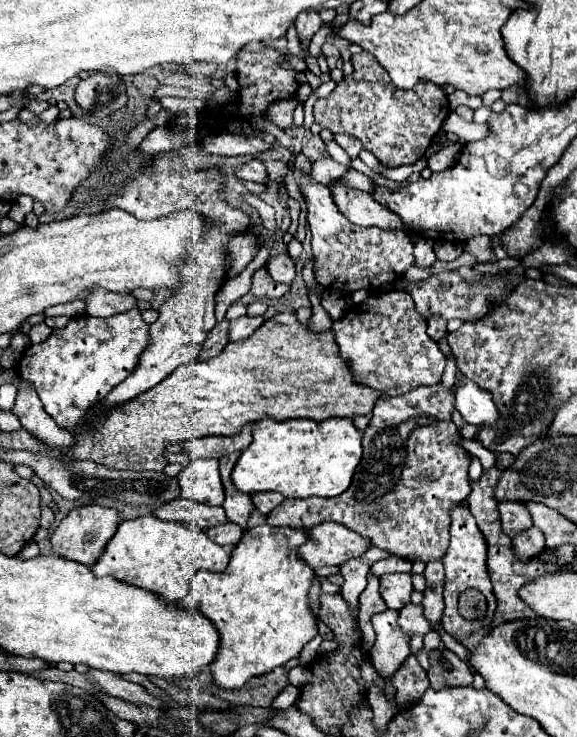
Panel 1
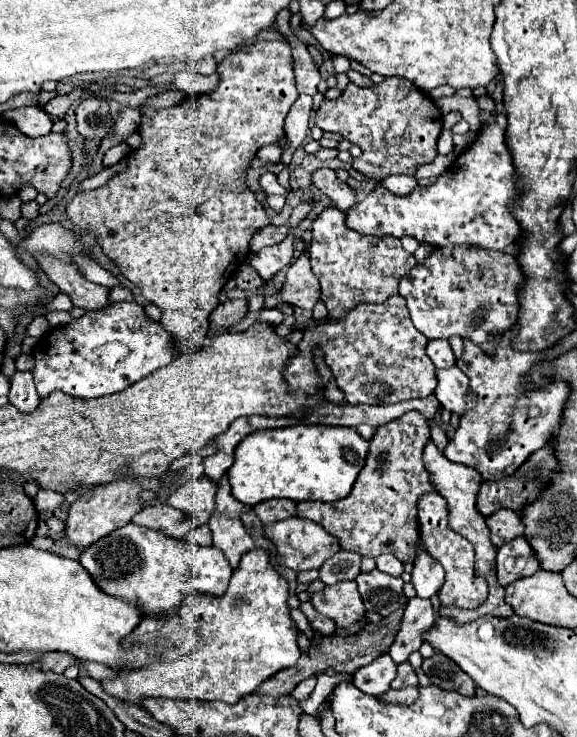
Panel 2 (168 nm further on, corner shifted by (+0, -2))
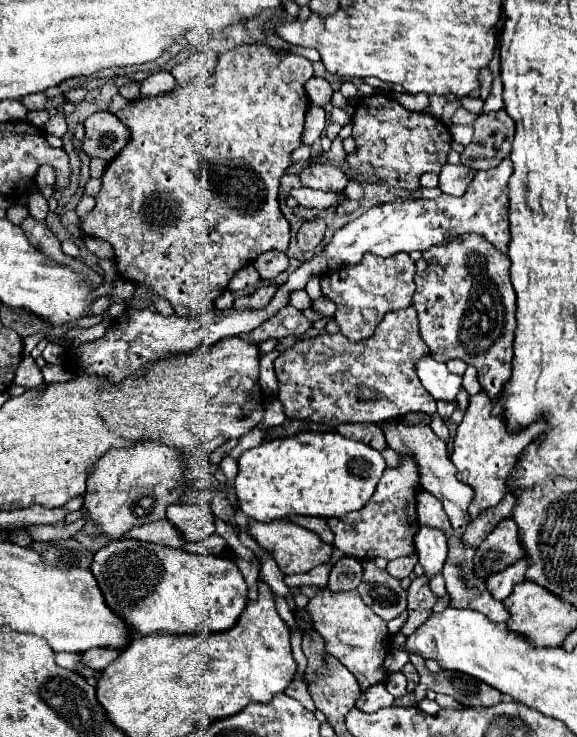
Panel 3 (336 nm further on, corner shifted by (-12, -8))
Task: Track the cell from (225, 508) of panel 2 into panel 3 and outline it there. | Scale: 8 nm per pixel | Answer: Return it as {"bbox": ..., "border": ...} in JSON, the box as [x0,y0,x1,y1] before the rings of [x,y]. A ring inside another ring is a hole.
{"bbox":[236,559,260,601],"border":[[[236,559],[246,583],[248,583],[248,599],[250,601],[256,601],[258,597],[258,569],[260,569],[260,559],[248,563],[248,561],[242,561],[242,559]]]}

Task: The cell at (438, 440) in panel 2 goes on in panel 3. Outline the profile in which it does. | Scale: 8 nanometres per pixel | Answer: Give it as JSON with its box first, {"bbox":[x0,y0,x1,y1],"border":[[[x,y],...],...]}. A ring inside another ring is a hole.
{"bbox":[274,307,449,439],"border":[[[414,307],[388,313],[384,321],[376,327],[374,335],[362,343],[350,343],[342,333],[336,335],[322,333],[314,339],[300,339],[274,359],[274,373],[278,379],[278,399],[284,405],[286,417],[324,423],[330,427],[338,427],[340,423],[364,423],[364,421],[382,423],[384,419],[394,419],[398,415],[416,411],[430,417],[430,427],[440,439],[448,439],[449,430],[442,417],[438,415],[436,401],[416,379],[414,365],[416,357],[420,355],[428,355],[428,347],[420,339]]]}

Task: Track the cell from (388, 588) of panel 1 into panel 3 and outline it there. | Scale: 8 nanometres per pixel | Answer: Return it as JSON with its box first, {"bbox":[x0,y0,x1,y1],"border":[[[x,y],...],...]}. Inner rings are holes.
{"bbox":[358,559,406,621],"border":[[[364,559],[362,567],[364,573],[358,585],[362,601],[384,621],[390,621],[406,611],[406,591],[402,589],[400,581],[388,575],[384,569],[378,569],[372,559]]]}

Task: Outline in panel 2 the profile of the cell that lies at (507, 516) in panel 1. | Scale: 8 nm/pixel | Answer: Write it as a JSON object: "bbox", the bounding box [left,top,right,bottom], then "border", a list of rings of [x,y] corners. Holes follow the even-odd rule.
{"bbox":[486,509,524,547],"border":[[[498,509],[496,513],[486,517],[486,523],[490,527],[490,539],[496,547],[500,547],[524,533],[522,517],[512,509]]]}

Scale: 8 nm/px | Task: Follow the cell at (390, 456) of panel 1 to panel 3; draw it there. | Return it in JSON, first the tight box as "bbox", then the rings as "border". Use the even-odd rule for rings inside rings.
{"bbox":[328,457,420,559],"border":[[[402,457],[400,459],[402,465],[396,469],[386,469],[372,499],[368,501],[368,507],[364,507],[364,511],[356,511],[352,515],[348,515],[348,519],[328,519],[328,525],[334,531],[334,547],[338,547],[340,551],[354,555],[358,559],[376,559],[376,557],[386,557],[386,559],[396,559],[396,557],[404,557],[404,555],[412,555],[414,553],[414,533],[420,529],[418,519],[416,519],[416,485],[418,485],[418,477],[416,477],[416,465],[412,463],[412,459]]]}

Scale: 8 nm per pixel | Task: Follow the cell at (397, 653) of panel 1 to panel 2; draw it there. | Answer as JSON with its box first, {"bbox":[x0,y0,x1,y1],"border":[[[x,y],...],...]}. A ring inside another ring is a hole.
{"bbox":[354,653,398,695],"border":[[[390,653],[380,655],[376,661],[372,661],[368,667],[358,669],[354,673],[354,683],[368,695],[380,695],[390,689],[390,683],[394,681],[398,673],[398,665],[392,661]]]}

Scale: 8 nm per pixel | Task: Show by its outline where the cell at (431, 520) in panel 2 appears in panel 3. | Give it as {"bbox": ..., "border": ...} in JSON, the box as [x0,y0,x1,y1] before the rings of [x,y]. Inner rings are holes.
{"bbox":[416,491,450,529],"border":[[[420,491],[416,495],[416,513],[420,517],[420,525],[428,523],[436,529],[450,529],[448,515],[444,515],[444,509],[440,507],[440,501],[434,495],[428,495],[426,491]]]}

